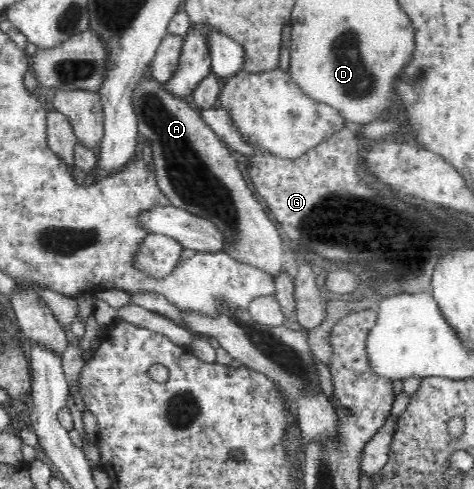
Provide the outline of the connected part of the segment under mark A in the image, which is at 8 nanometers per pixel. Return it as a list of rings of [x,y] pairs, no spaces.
[[[143,78],[134,86],[131,94],[131,104],[137,116],[138,133],[143,141],[148,141],[153,152],[153,163],[156,165],[157,185],[161,192],[172,201],[172,206],[182,208],[191,214],[203,217],[215,224],[224,234],[225,250],[229,256],[245,265],[264,269],[275,277],[283,270],[295,279],[298,273],[294,253],[283,246],[280,235],[267,216],[267,210],[255,198],[243,174],[239,172],[232,151],[220,137],[201,118],[199,112],[191,108],[181,98],[168,92],[158,80]]]

